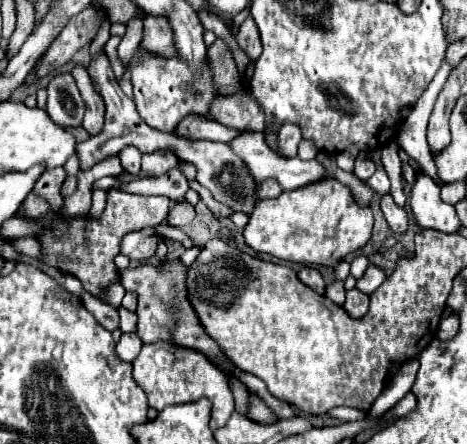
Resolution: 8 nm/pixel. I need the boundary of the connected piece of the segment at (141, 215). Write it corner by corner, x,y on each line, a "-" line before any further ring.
109,190
107,208
99,220
57,218
53,224
49,224
47,230
37,234
43,246
41,260
65,274
73,274
83,282
85,290
89,290
95,296
101,296
101,290
119,274
113,264
113,258
119,254
119,240
123,238
123,234
164,223
169,214
169,204
171,200
165,196
139,196
139,194

